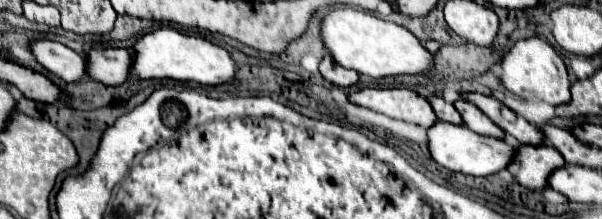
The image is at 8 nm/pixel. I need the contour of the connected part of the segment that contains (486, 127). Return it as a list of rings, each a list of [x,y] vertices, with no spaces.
[[[463,99],[455,101],[455,109],[461,113],[463,125],[467,125],[471,131],[475,131],[479,135],[489,135],[489,137],[495,137],[495,139],[505,139],[505,131],[501,127],[497,127],[487,115],[483,115],[469,101],[463,101]]]

